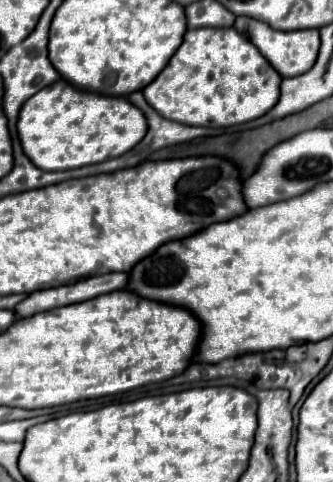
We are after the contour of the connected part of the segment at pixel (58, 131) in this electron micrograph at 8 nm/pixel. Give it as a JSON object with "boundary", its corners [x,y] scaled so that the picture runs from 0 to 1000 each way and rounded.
{"boundary":[[[192,164],[96,197],[54,251],[66,309],[126,355],[198,355],[306,338],[390,313],[438,280],[438,243],[378,201],[246,189]]]}

